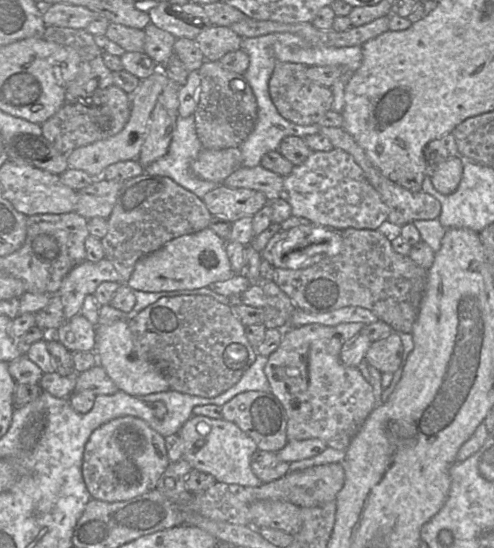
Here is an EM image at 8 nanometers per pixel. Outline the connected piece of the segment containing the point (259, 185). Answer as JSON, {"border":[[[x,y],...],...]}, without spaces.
{"border":[[[261,165],[254,167],[241,166],[224,181],[229,188],[248,188],[261,191],[268,201],[281,198],[284,177]]]}

